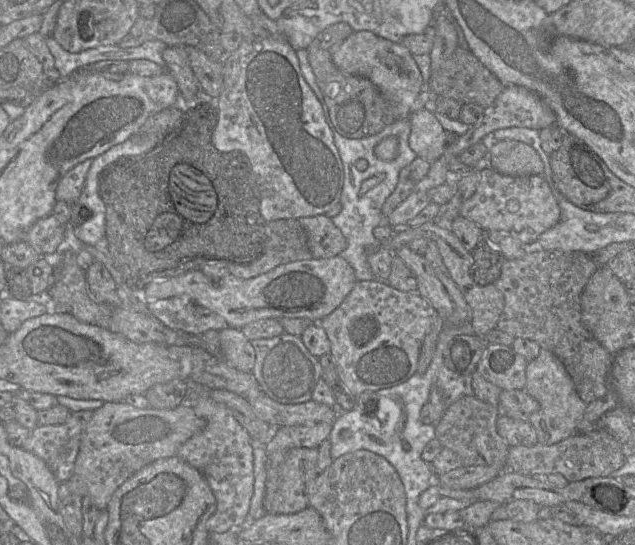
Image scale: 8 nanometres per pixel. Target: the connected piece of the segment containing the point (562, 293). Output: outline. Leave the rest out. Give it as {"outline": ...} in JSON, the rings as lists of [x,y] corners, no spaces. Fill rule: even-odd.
{"outline":[[[541,250],[526,253],[518,259],[506,259],[499,278],[493,283],[504,297],[504,309],[496,328],[513,338],[535,341],[542,349],[552,352],[571,376],[580,398],[589,404],[607,394],[603,377],[609,352],[592,336],[581,321],[581,295],[599,265],[581,251]]]}

